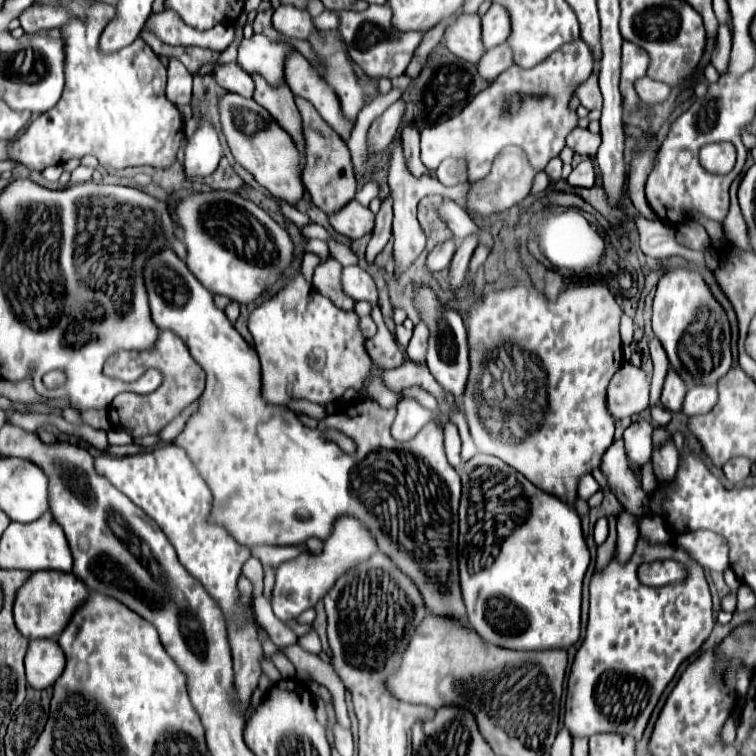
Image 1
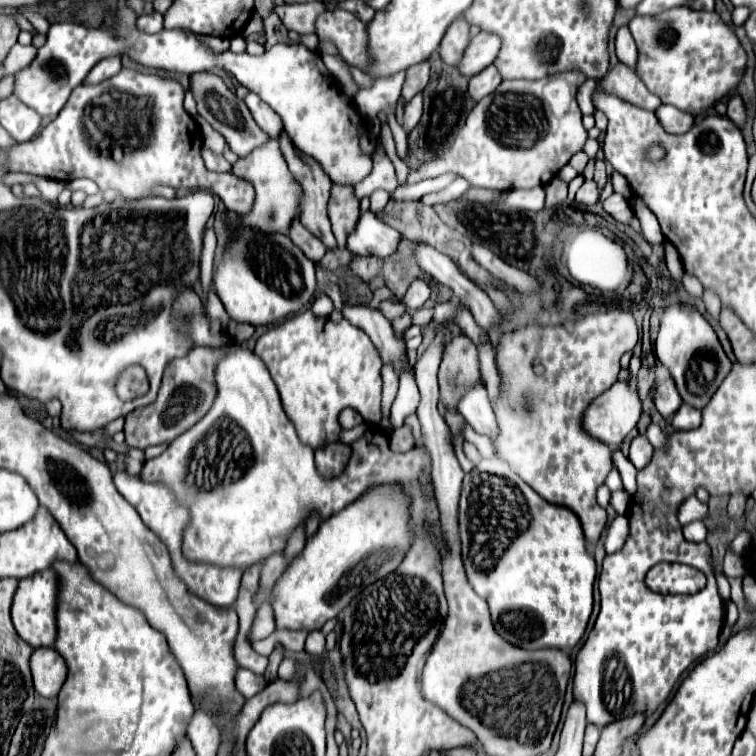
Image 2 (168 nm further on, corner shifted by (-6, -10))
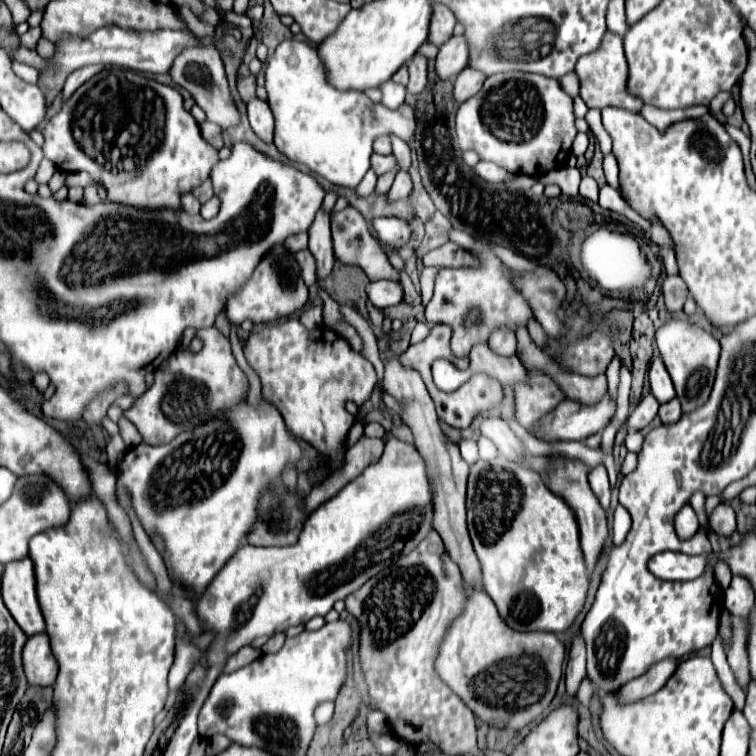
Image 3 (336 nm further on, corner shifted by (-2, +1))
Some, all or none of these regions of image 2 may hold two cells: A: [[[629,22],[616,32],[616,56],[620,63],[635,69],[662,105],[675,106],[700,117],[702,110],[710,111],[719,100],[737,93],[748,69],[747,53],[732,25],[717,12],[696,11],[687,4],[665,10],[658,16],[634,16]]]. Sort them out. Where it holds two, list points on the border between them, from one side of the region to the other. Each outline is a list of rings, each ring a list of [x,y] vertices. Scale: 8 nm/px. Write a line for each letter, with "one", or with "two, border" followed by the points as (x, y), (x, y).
A: two, border (627, 25), (636, 46), (635, 68)

